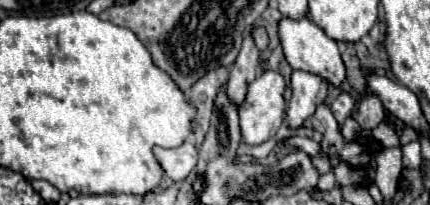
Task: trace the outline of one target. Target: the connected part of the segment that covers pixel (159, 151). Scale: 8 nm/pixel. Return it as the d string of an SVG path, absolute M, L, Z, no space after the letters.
M185 142L183 146L179 148L155 148L155 156L159 160L159 164L163 166L165 174L179 182L179 180L185 180L189 176L189 172L195 168L197 164L197 148L191 144L191 142Z

